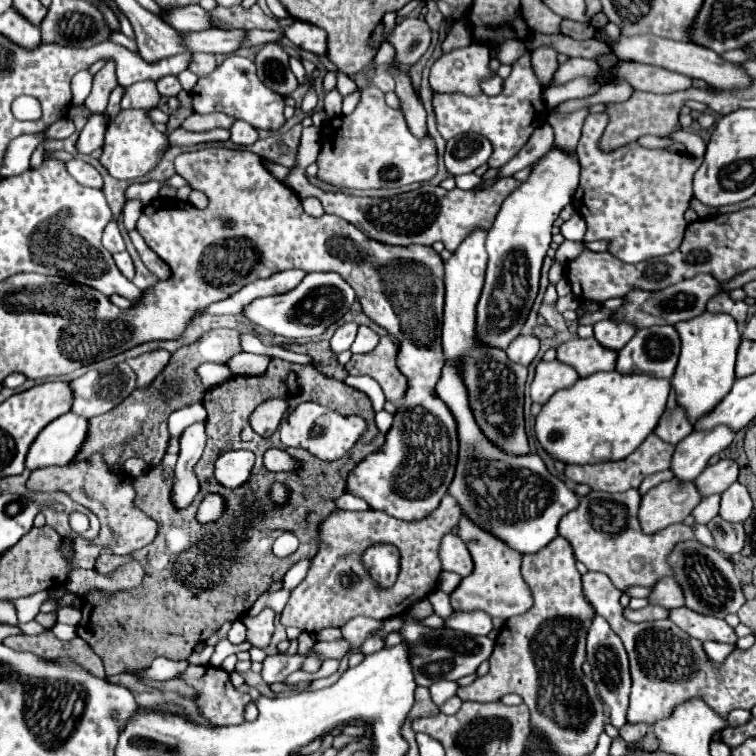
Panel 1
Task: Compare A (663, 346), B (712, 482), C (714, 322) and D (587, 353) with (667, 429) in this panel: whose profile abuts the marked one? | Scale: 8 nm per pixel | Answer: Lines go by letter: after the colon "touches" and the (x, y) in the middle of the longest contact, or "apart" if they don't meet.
A: apart
B: apart
C: touches (686, 412)
D: apart

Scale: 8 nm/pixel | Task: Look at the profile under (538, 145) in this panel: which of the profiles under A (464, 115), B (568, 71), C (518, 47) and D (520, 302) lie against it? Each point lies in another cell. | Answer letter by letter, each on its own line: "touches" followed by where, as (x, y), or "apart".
A: touches (523, 146)
B: apart
C: apart
D: touches (543, 155)

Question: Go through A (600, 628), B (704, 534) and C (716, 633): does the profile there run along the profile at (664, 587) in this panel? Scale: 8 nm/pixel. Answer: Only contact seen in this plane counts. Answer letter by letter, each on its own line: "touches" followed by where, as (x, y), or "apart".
A: apart
B: apart
C: touches (676, 607)

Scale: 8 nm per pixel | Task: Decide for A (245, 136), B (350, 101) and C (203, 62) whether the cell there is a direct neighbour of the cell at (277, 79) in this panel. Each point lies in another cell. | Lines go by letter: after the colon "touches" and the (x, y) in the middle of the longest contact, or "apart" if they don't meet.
A: apart
B: apart
C: apart

